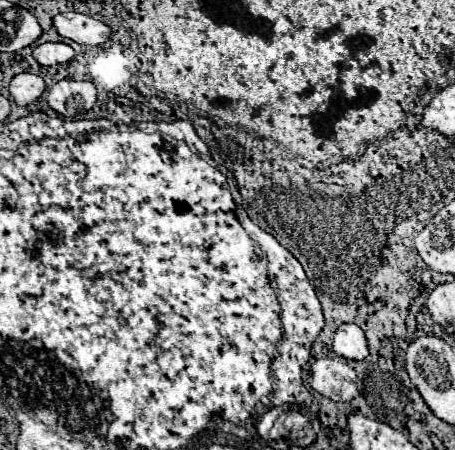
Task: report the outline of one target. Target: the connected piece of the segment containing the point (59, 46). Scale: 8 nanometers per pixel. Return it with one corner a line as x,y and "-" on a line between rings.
45,42
41,46
35,46
33,56
41,66
57,66
65,64
73,58
73,48
63,42

